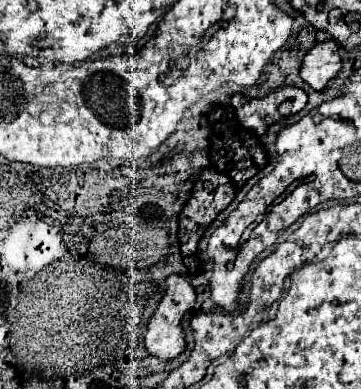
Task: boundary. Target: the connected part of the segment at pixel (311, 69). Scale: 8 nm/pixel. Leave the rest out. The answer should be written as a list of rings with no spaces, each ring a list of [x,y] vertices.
[[[324,40],[314,44],[302,58],[300,78],[310,84],[314,90],[322,90],[330,78],[342,68],[338,56],[338,44],[334,40]]]

